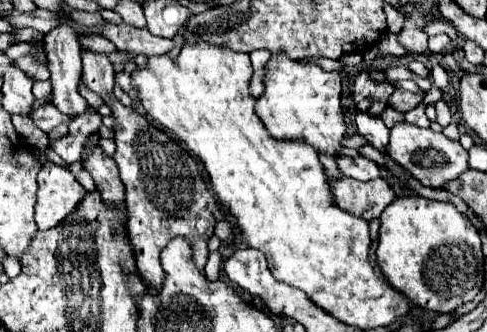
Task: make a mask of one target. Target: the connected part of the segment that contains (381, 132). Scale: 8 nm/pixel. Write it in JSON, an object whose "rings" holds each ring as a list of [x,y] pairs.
{"rings":[[[366,111],[356,113],[356,125],[358,125],[358,133],[374,147],[378,149],[382,155],[386,155],[386,143],[388,143],[388,127],[384,125],[384,121],[380,117],[372,117]]]}

